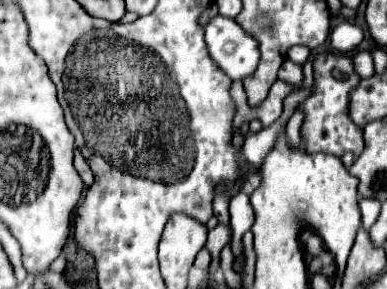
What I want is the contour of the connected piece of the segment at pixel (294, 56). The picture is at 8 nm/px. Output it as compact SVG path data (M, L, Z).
M297 45L297 47L291 47L291 49L287 51L287 57L289 57L291 61L295 61L295 63L303 65L303 63L307 61L309 53L311 53L311 51L309 51L305 45Z

